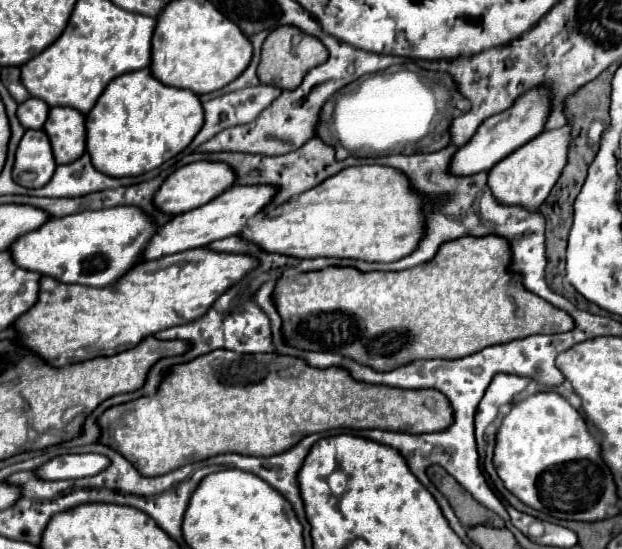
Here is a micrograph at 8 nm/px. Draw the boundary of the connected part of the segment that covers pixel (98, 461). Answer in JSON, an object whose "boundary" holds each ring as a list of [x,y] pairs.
{"boundary":[[[63,454],[45,462],[35,470],[37,478],[43,480],[67,480],[93,476],[109,466],[109,458],[101,454]]]}

